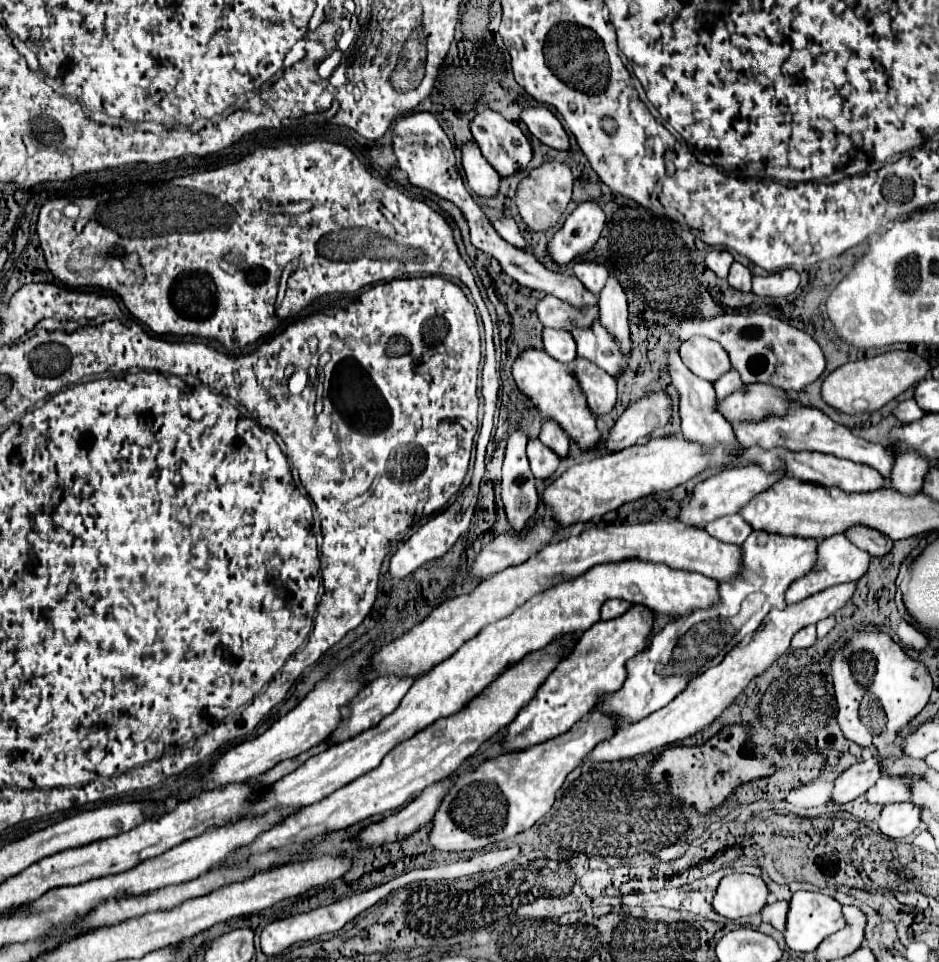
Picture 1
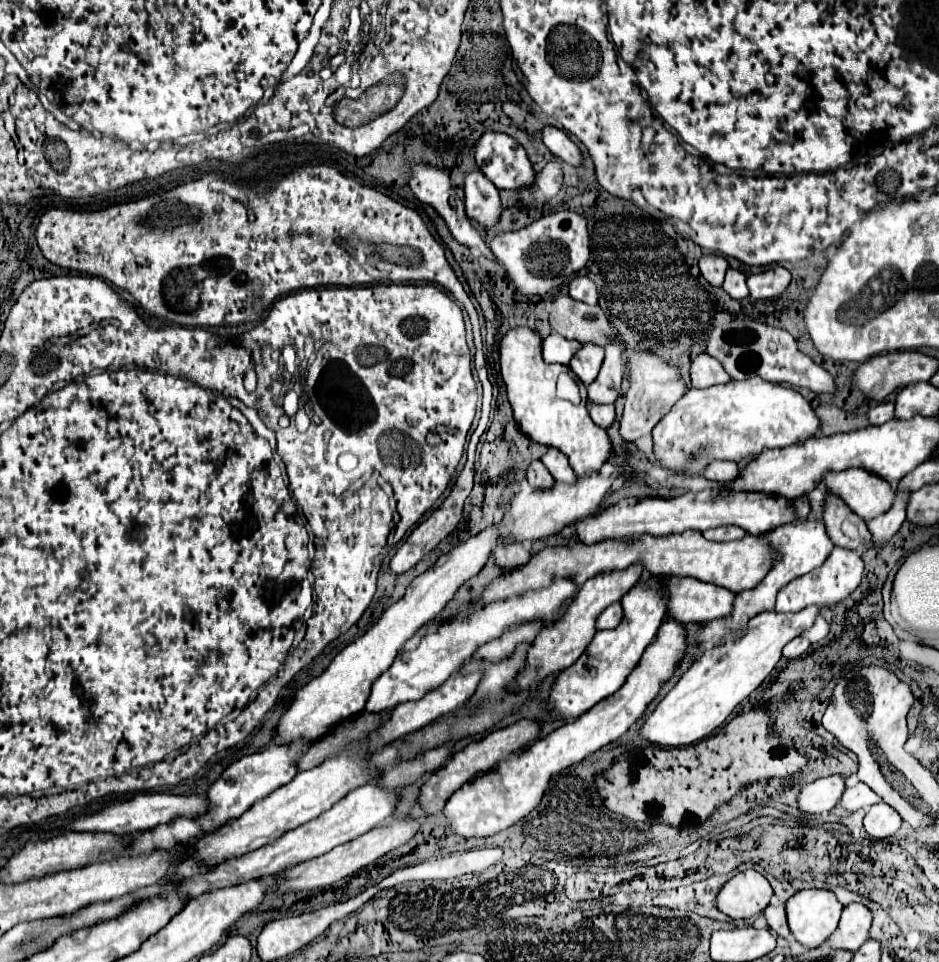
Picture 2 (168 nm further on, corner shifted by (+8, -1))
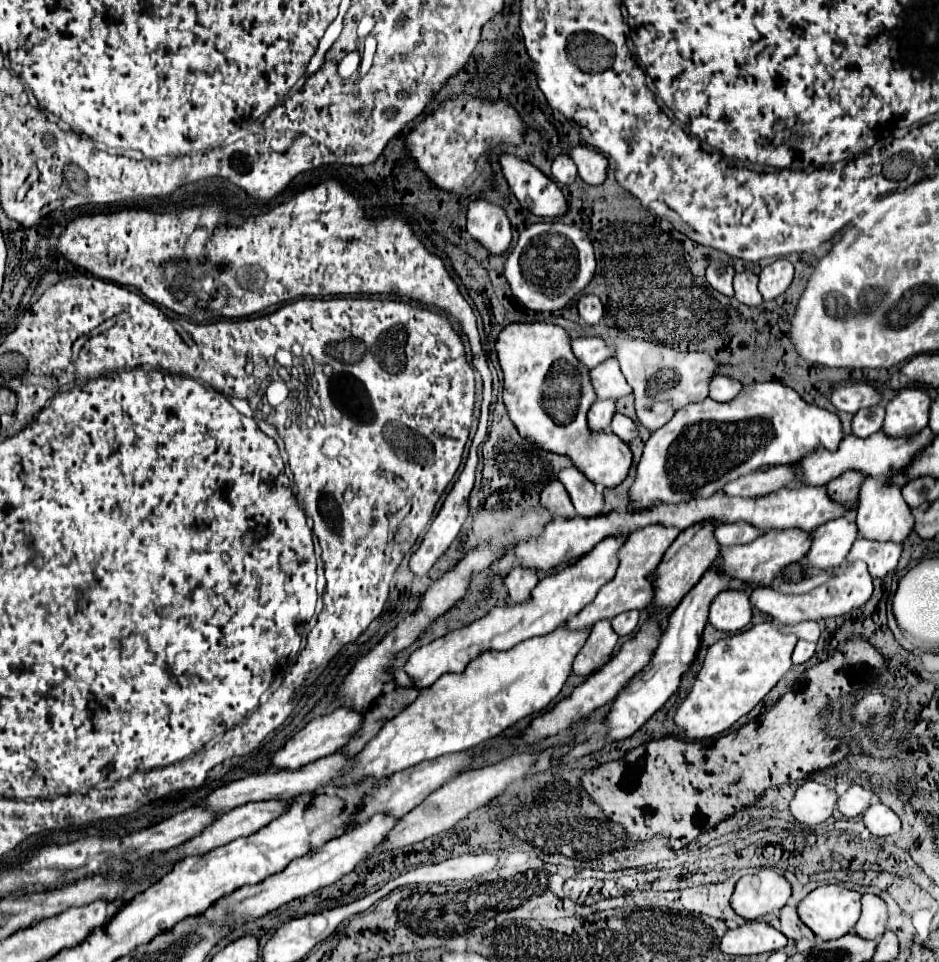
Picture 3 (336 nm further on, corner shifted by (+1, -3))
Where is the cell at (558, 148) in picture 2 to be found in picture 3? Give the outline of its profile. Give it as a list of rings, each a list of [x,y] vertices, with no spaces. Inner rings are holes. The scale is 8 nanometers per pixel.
[[[575,146],[569,156],[579,168],[579,176],[587,184],[601,184],[607,174],[607,158],[601,152],[595,152],[587,146]]]

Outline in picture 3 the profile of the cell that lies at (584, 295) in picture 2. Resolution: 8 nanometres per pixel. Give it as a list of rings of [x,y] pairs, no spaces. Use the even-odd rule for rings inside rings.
[[[583,294],[577,300],[577,308],[579,308],[579,316],[587,324],[597,324],[603,318],[603,304],[595,294]]]

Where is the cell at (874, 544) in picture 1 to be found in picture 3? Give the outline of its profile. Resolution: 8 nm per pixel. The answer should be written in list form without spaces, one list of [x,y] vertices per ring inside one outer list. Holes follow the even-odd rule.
[[[845,472],[841,478],[835,478],[833,482],[827,484],[827,492],[829,498],[841,506],[851,504],[851,512],[855,512],[857,506],[857,492],[859,492],[859,484],[863,482],[865,474],[861,472]]]

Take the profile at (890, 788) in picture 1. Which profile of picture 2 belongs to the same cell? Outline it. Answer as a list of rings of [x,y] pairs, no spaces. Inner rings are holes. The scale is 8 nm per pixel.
[[[858,782],[854,786],[848,786],[842,794],[842,808],[848,812],[856,812],[856,810],[868,810],[872,804],[880,802],[880,796],[876,792],[872,792],[866,784]]]

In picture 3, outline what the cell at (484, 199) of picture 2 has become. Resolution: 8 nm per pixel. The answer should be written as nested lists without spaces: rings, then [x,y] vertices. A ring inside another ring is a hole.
[[[477,198],[469,204],[467,232],[491,254],[501,254],[511,244],[511,224],[505,210],[485,198]]]

